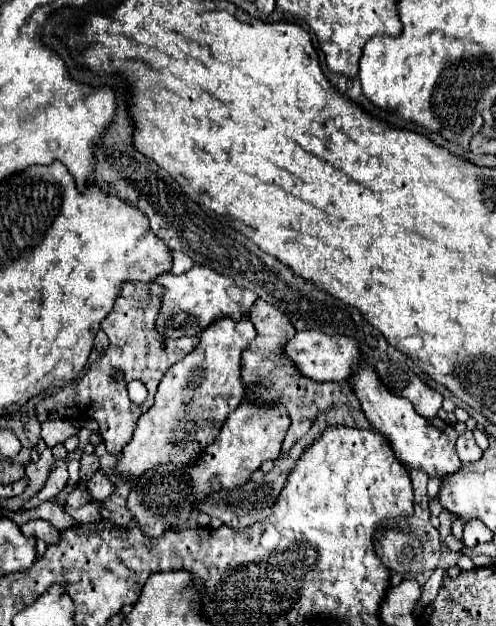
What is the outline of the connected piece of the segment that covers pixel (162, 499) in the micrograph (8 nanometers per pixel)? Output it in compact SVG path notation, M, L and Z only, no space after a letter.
M242 401L242 405L226 417L216 441L202 451L196 463L186 467L174 467L172 463L158 465L138 479L132 479L132 491L126 503L138 527L146 537L160 537L164 531L184 525L196 511L194 505L198 503L198 495L206 497L208 491L218 491L218 487L226 491L240 487L264 461L276 461L286 431L288 413L284 407L260 411L260 407L248 407L248 403Z

